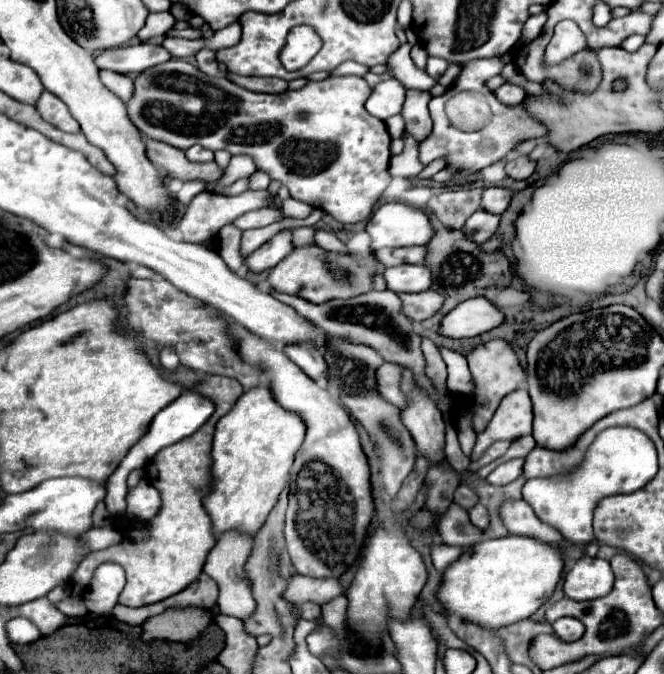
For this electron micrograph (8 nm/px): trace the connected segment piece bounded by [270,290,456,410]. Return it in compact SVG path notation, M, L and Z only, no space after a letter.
M270 290L270 294L275 298L280 298L283 303L294 308L304 318L308 318L312 324L316 324L326 334L342 336L346 340L354 340L354 344L366 344L366 346L382 352L384 360L408 366L414 372L418 384L424 386L430 392L430 396L434 398L438 408L440 410L452 410L456 398L446 396L444 400L440 400L436 396L434 388L432 388L432 382L424 374L424 356L422 356L422 350L420 350L420 336L412 330L410 320L400 312L398 294L394 294L390 290L382 290L382 292L370 290L368 294L360 294L360 296L354 296L350 300L338 298L322 304L312 304L299 296L282 294L275 290Z

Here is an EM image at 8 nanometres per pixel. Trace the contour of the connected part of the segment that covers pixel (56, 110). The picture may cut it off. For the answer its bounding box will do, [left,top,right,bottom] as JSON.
[36,90,80,132]

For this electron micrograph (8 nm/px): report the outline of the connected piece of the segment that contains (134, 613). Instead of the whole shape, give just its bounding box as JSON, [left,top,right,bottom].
[114,596,174,624]

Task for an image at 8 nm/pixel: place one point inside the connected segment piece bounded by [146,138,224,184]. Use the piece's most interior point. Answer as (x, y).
(171, 160)

